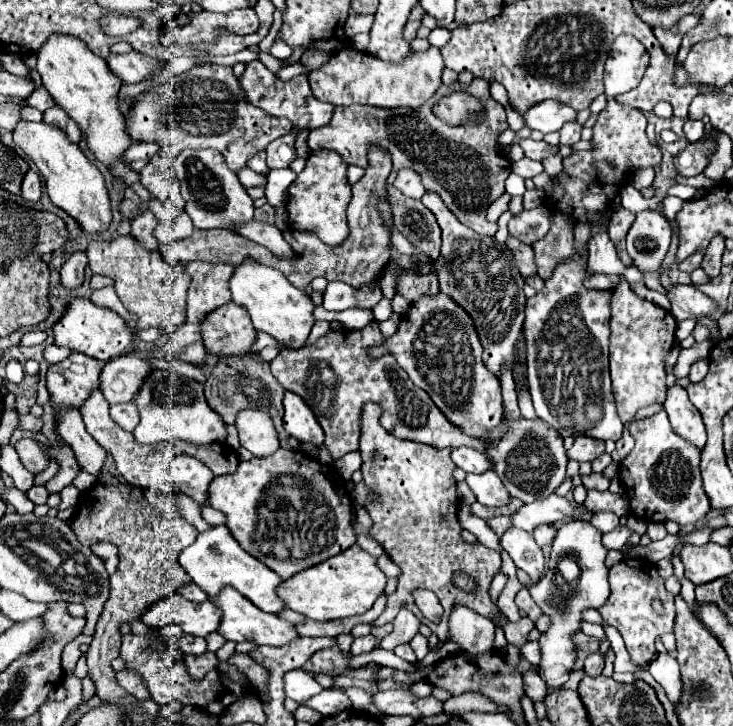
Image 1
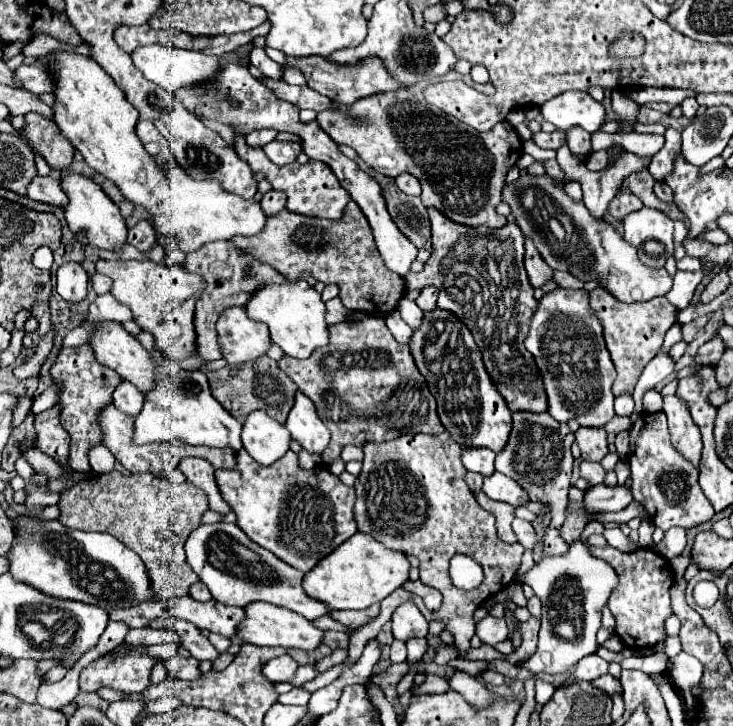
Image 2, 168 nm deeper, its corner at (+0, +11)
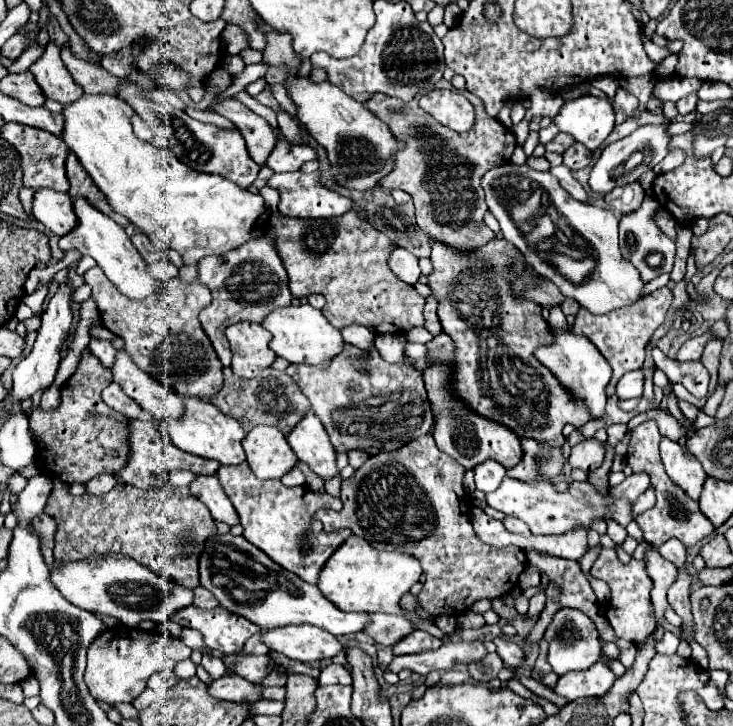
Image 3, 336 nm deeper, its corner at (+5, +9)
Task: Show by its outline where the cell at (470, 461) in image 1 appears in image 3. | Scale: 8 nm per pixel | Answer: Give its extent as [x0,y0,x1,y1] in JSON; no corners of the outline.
[474,461,506,493]

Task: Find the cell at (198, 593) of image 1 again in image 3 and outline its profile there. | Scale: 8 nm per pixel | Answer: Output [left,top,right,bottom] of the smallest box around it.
[194,585,218,609]

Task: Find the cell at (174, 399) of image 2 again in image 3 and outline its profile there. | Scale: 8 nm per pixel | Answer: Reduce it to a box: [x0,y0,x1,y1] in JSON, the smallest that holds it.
[156,399,246,465]

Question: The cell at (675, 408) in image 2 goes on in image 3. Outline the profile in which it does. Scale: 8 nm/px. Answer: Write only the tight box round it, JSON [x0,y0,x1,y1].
[660,437,708,501]

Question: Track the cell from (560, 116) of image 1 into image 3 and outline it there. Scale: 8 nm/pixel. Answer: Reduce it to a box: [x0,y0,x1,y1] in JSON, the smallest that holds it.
[554,95,614,151]

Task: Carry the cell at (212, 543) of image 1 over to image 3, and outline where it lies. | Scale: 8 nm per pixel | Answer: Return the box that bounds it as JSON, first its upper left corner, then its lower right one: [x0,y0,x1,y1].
[200,535,370,637]

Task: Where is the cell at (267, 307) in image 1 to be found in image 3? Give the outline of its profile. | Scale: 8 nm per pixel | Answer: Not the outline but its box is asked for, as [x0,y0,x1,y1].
[262,303,344,367]

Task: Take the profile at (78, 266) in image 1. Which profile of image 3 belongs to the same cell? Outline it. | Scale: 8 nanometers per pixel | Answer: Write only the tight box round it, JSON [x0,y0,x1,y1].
[12,285,72,401]

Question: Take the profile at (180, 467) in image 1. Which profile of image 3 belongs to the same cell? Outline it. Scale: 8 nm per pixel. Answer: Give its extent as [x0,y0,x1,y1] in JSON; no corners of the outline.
[190,475,240,527]

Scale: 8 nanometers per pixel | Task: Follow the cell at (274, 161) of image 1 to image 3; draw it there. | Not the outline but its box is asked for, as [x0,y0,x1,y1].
[268,141,316,173]

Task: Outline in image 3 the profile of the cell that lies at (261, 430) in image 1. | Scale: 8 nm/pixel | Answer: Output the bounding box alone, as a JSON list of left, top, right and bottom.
[242,427,298,479]

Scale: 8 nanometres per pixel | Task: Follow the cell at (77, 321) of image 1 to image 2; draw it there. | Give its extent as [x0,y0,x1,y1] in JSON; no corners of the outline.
[87,321,155,393]

